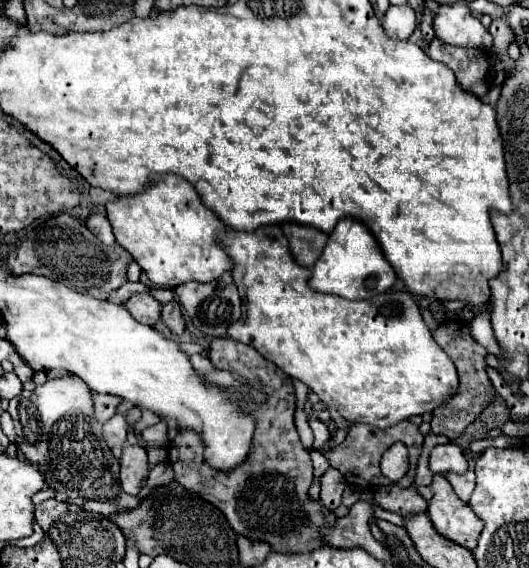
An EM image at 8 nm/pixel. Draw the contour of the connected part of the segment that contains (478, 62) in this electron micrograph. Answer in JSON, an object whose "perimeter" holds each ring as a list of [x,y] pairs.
{"perimeter":[[[435,38],[429,46],[429,56],[433,60],[449,66],[457,76],[457,84],[465,92],[471,92],[475,96],[483,96],[489,90],[487,80],[485,80],[485,76],[487,76],[487,54],[483,50],[459,48],[459,46],[439,42],[439,38]]]}

